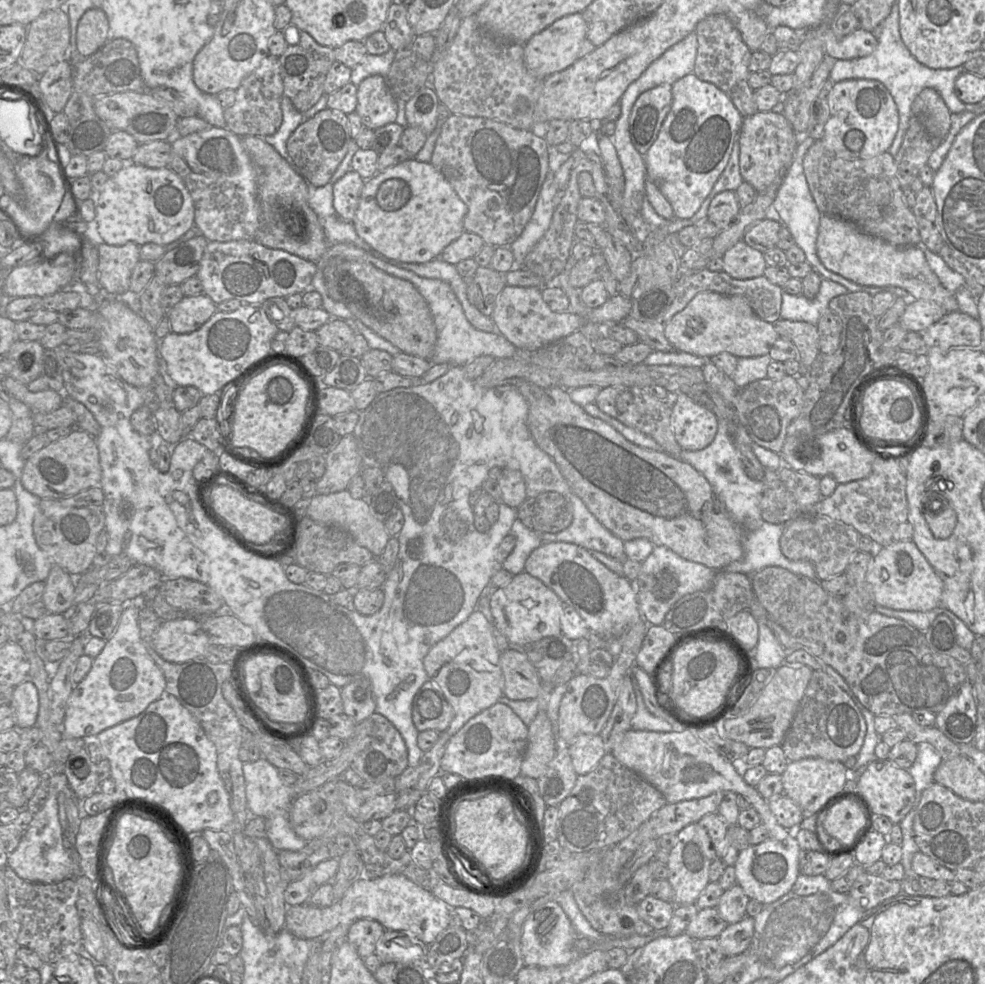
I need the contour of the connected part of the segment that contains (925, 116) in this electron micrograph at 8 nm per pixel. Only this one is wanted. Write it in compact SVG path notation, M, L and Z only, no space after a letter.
M933 88L923 89L912 104L912 117L919 118L934 140L935 149L945 140L950 128L952 113L942 96Z

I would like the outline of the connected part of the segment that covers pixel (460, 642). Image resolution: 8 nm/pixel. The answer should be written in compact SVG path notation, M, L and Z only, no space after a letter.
M478 608L430 648L423 664L428 679L440 688L454 711L454 718L446 730L449 735L457 733L467 721L499 702L503 696L500 654L492 635L492 621L485 610Z

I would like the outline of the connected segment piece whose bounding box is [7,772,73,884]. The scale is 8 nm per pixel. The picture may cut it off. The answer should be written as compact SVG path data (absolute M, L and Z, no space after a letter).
M51 772L44 806L33 815L17 848L8 855L7 865L23 880L52 884L73 877L72 863L63 847L62 830L58 818L57 796L64 788L69 788L64 772Z

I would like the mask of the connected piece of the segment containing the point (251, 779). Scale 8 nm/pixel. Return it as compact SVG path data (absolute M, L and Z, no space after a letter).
M261 757L255 762L242 765L245 779L245 795L248 811L255 816L263 817L266 822L266 838L276 851L303 849L308 841L296 835L289 821L289 813L293 800L293 787L285 784L279 776L278 769Z

